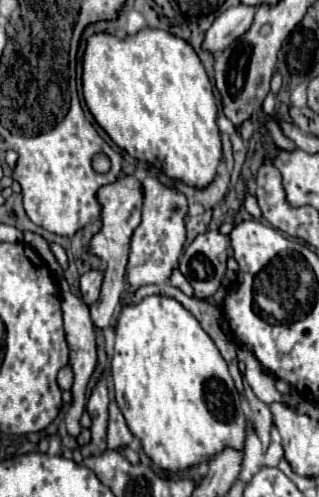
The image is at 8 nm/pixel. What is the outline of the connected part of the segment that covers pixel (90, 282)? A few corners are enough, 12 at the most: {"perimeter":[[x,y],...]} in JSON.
{"perimeter":[[100,271],[80,277],[80,299],[90,307],[102,285]]}

